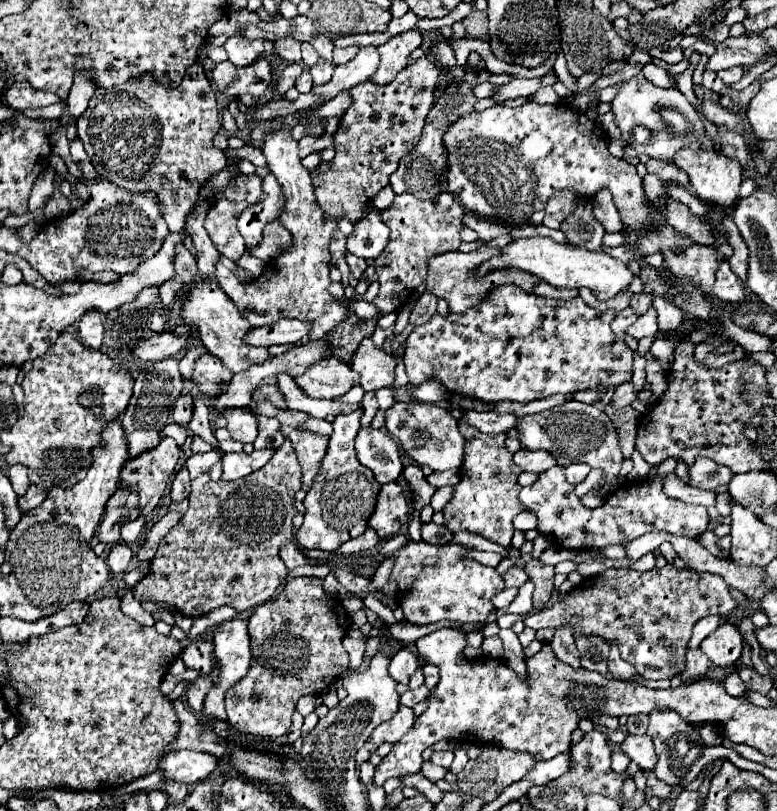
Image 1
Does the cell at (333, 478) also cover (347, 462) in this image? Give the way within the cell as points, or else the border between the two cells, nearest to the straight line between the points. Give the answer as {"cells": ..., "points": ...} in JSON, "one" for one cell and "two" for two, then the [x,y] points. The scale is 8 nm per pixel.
{"cells":"one","points":[[340,470]]}

